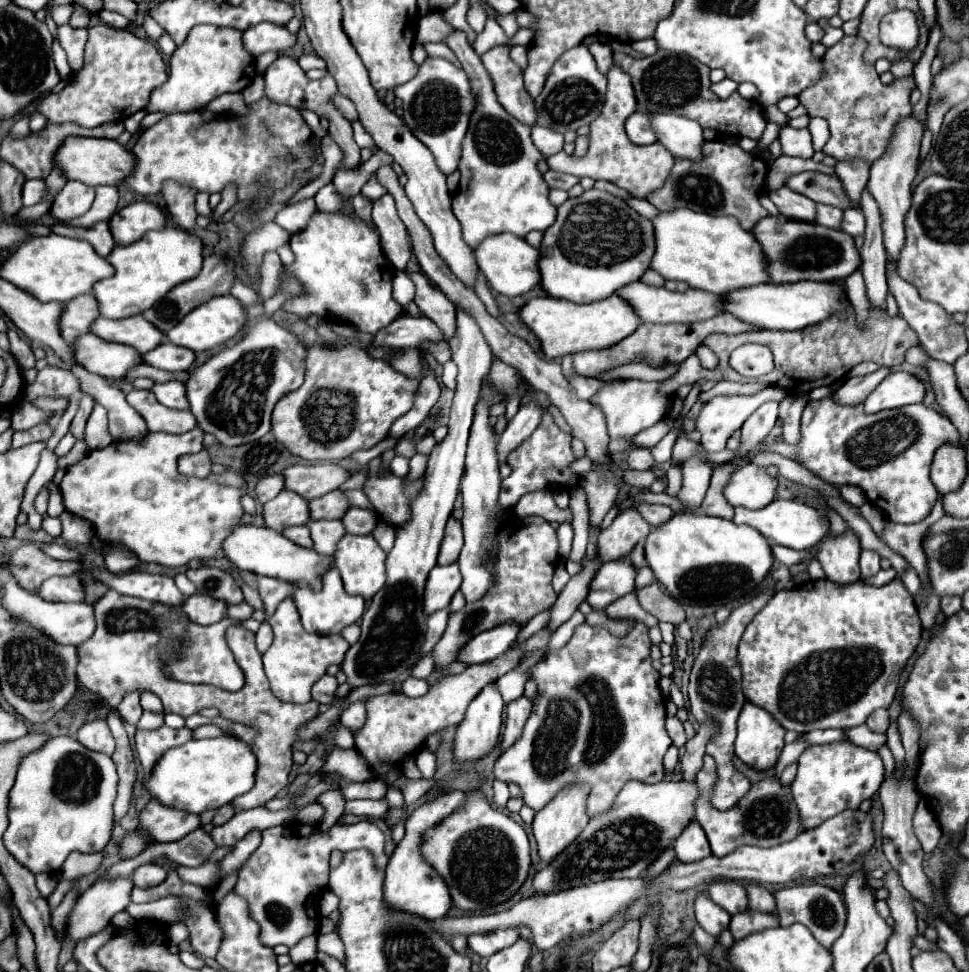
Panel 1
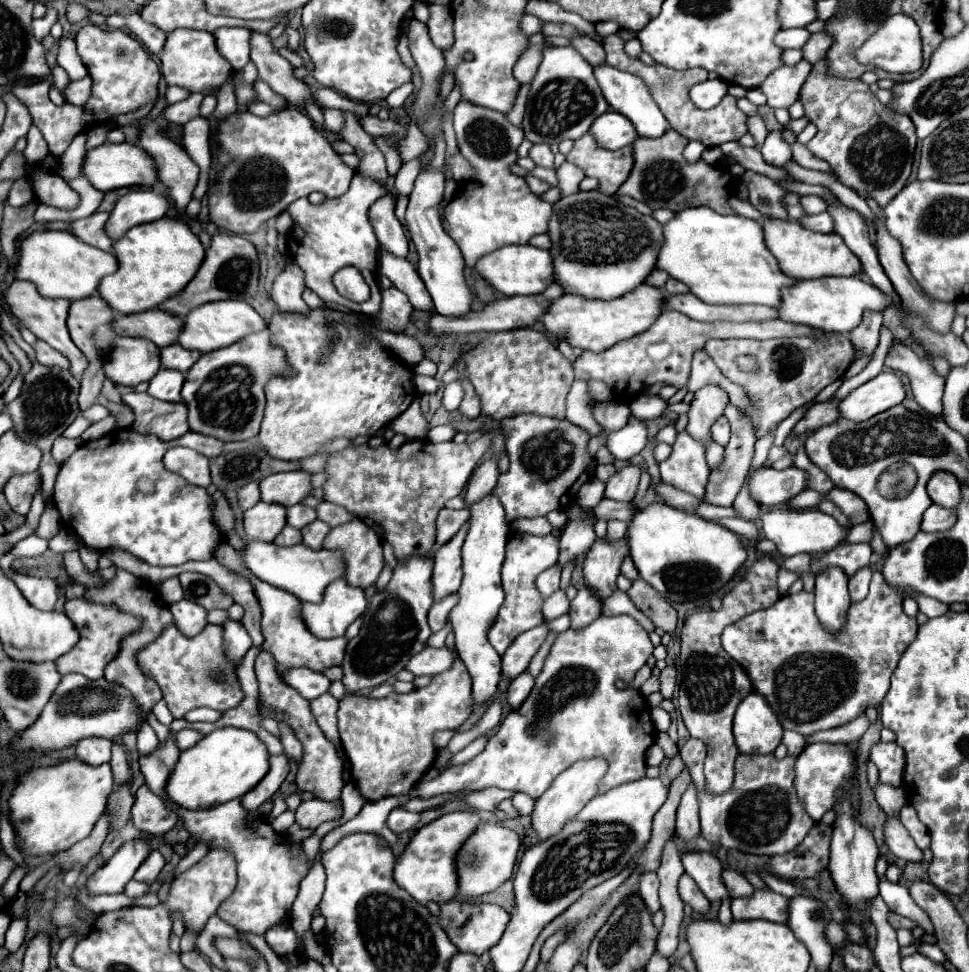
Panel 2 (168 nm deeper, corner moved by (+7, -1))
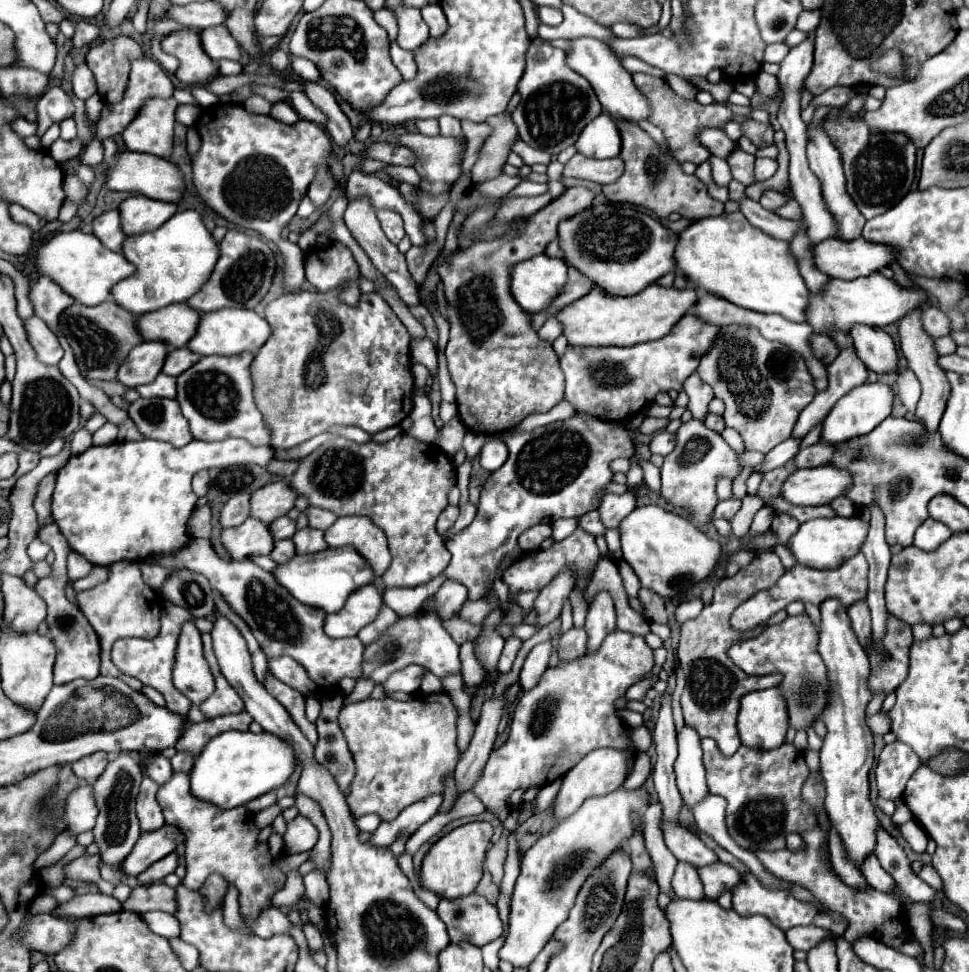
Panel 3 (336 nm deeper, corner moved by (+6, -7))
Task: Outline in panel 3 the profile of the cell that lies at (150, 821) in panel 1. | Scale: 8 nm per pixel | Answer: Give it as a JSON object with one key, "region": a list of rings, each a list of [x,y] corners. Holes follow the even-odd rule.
{"region":[[[145,775],[143,783],[141,783],[141,791],[137,795],[137,805],[135,805],[141,831],[155,831],[155,829],[161,829],[165,825],[161,807],[159,807],[157,797],[155,797],[157,789],[159,789],[159,785],[153,783],[153,779],[149,779]]]}

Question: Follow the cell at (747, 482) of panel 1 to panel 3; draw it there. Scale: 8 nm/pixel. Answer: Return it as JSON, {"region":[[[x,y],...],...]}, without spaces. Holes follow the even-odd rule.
{"region":[[[833,465],[799,469],[783,483],[783,497],[793,505],[829,505],[853,485],[851,473]]]}

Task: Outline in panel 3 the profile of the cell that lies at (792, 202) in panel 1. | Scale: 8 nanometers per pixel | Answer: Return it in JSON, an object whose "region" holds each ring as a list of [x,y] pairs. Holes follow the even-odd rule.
{"region":[[[739,147],[733,149],[733,153],[727,155],[727,163],[731,167],[733,179],[737,179],[745,185],[753,185],[755,183],[755,179],[753,179],[753,161],[755,161],[753,155],[741,151]]]}

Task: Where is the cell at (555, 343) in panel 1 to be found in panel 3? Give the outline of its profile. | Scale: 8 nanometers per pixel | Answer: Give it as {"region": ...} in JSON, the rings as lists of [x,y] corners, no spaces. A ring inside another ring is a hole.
{"region":[[[657,283],[649,285],[637,295],[617,297],[609,295],[603,287],[595,285],[593,291],[579,301],[563,307],[557,319],[563,323],[563,335],[573,345],[637,345],[645,341],[661,339],[673,329],[673,325],[693,309],[697,303],[697,289],[675,289],[661,287]]]}

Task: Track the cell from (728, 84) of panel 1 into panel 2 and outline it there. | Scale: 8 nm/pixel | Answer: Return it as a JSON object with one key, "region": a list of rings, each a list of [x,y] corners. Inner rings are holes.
{"region":[[[722,79],[702,81],[690,89],[690,97],[692,97],[694,105],[700,109],[716,107],[726,93],[728,93],[728,83],[724,83]]]}

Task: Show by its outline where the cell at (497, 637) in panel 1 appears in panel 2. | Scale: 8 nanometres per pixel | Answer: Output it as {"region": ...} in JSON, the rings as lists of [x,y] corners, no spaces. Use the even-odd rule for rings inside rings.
{"region":[[[426,647],[422,653],[412,657],[412,661],[408,661],[406,669],[412,671],[416,677],[418,675],[436,675],[436,673],[442,673],[442,671],[450,669],[456,659],[458,659],[456,649]]]}

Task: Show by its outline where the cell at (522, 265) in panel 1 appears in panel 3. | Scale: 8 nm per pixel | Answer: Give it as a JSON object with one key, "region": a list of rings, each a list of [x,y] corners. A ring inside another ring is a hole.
{"region":[[[537,255],[511,269],[511,293],[527,313],[545,311],[567,283],[563,259]]]}

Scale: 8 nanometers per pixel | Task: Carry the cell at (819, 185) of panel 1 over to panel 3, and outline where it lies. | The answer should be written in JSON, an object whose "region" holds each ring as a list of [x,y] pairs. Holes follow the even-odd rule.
{"region":[[[705,127],[701,131],[697,131],[697,139],[701,145],[705,145],[711,155],[717,155],[717,157],[727,157],[733,147],[735,147],[735,141],[731,141],[721,129],[715,129],[715,127]]]}

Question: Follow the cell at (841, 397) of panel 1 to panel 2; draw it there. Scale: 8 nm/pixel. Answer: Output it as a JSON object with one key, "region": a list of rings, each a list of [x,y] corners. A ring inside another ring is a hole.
{"region":[[[828,399],[828,401],[824,401],[824,403],[814,403],[814,405],[804,413],[804,417],[796,423],[794,433],[796,433],[796,435],[808,433],[808,431],[818,429],[820,425],[828,425],[828,423],[836,421],[836,419],[840,417],[838,405],[840,405],[840,399]]]}

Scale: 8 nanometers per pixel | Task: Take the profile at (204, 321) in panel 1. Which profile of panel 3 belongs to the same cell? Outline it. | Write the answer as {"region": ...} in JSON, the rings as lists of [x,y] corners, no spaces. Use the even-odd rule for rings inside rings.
{"region":[[[221,309],[209,315],[201,315],[195,337],[189,341],[189,349],[199,355],[237,355],[243,351],[257,353],[261,345],[269,339],[271,325],[249,309]]]}

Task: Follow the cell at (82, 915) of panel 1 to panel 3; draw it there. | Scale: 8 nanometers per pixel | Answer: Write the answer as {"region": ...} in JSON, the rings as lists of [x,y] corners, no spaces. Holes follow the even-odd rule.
{"region":[[[163,825],[157,831],[143,833],[139,837],[139,841],[135,843],[133,851],[127,855],[125,863],[121,865],[123,873],[127,873],[127,875],[139,875],[149,865],[153,865],[161,857],[169,855],[171,851],[175,851],[175,847],[179,843],[183,843],[183,839],[185,839],[185,835],[181,833],[181,829],[171,827],[171,825]]]}

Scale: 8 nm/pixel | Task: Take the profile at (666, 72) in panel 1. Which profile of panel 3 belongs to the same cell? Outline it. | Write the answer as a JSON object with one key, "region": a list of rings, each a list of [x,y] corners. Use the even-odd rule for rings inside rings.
{"region":[[[633,75],[633,81],[637,85],[637,89],[649,99],[649,107],[651,107],[651,113],[649,113],[649,123],[657,125],[667,143],[669,143],[669,149],[671,153],[675,155],[675,159],[679,163],[685,163],[685,161],[691,161],[691,163],[703,163],[707,161],[707,157],[711,155],[705,147],[701,147],[701,143],[697,143],[697,129],[701,127],[721,127],[723,123],[731,121],[731,111],[727,105],[721,105],[721,103],[711,103],[711,105],[701,105],[697,101],[687,101],[683,97],[679,97],[665,79],[657,79],[657,77],[649,77],[649,75]]]}

